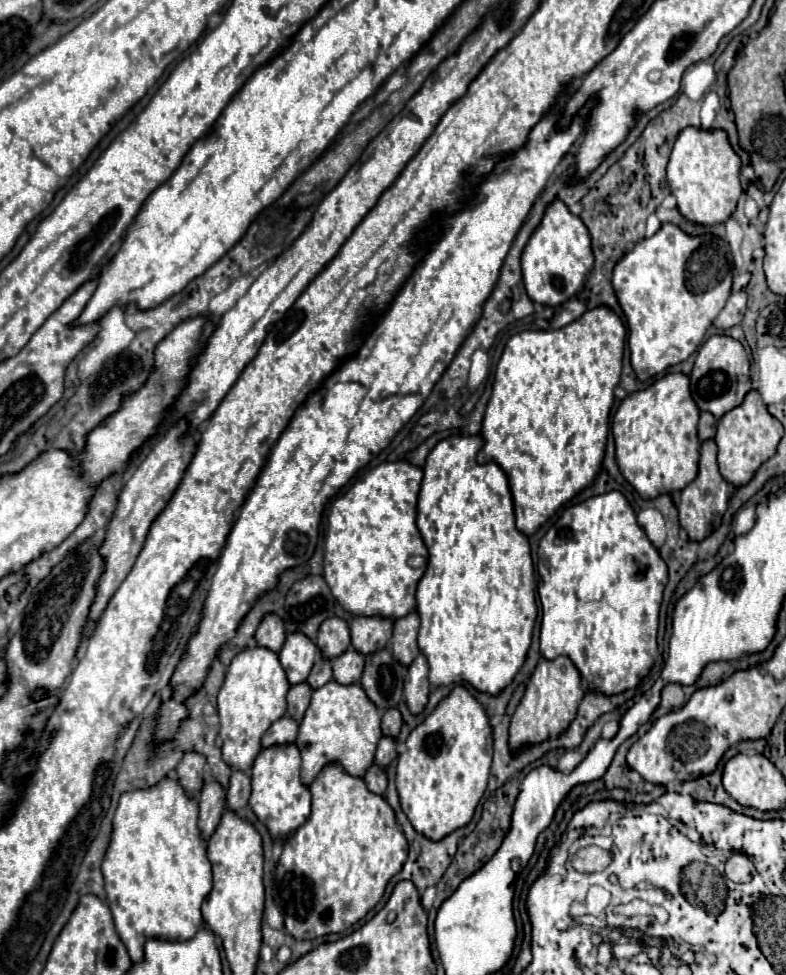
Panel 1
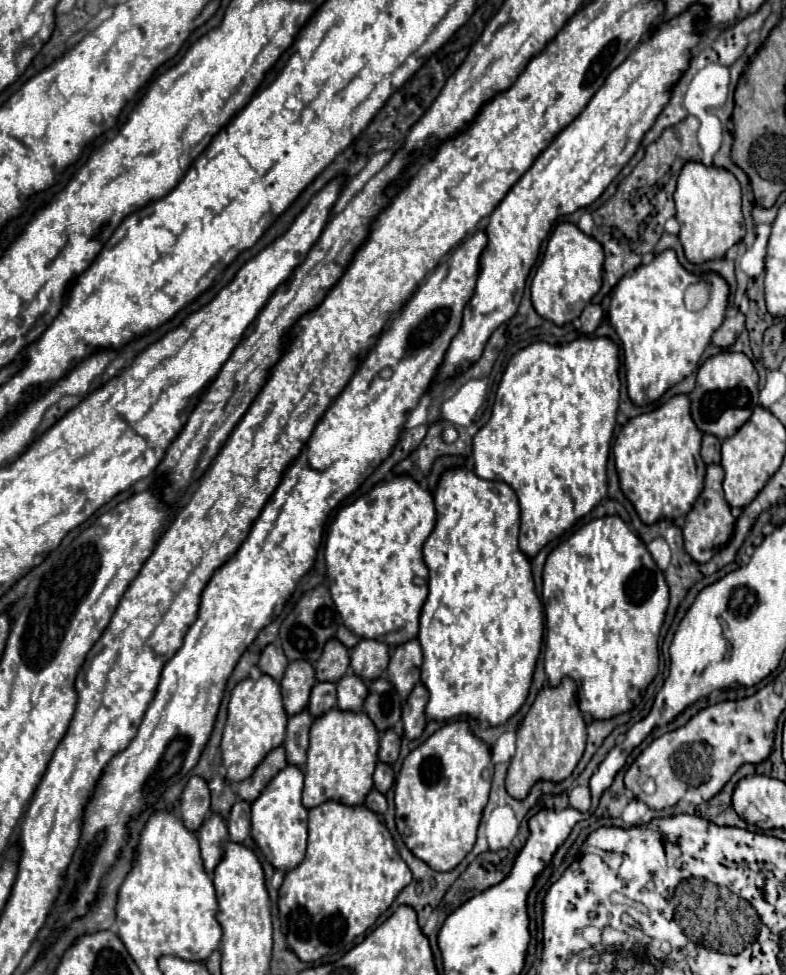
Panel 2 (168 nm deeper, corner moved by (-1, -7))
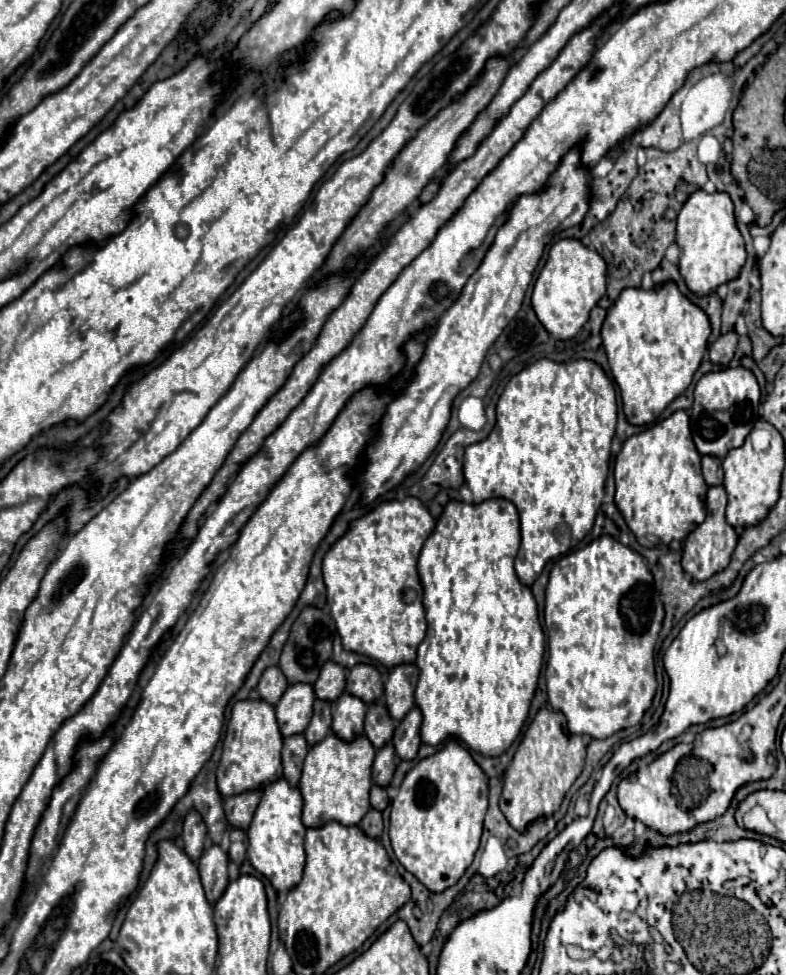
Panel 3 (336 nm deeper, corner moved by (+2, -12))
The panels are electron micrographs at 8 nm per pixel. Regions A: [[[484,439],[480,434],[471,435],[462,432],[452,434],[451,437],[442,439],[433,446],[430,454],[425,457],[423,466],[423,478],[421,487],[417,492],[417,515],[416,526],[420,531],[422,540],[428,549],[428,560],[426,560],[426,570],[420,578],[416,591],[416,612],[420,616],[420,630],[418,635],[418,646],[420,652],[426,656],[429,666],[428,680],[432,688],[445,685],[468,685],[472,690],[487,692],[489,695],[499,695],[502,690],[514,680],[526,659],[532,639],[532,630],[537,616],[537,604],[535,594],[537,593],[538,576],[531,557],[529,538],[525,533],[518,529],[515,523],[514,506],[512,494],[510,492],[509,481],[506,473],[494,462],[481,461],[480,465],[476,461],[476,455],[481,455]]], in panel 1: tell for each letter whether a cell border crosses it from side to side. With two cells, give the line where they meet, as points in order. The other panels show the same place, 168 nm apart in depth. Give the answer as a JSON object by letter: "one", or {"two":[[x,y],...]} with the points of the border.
{"A":"one"}

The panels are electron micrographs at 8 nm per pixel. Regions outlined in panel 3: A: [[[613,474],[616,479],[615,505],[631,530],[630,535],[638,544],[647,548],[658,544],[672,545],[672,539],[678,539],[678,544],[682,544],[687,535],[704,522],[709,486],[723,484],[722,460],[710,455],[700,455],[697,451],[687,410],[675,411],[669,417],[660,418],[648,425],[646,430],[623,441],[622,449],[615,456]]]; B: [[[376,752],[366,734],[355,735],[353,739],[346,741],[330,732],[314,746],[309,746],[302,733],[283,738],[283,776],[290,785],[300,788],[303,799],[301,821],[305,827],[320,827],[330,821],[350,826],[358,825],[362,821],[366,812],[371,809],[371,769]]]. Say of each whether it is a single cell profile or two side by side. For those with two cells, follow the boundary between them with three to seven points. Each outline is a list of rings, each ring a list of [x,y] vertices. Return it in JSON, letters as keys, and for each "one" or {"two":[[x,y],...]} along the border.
{"A":{"two":[[701,455],[700,470],[702,477],[709,485]]},"B":{"two":[[309,746],[303,760],[298,785]]}}

